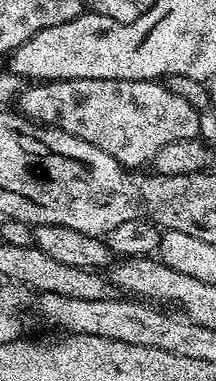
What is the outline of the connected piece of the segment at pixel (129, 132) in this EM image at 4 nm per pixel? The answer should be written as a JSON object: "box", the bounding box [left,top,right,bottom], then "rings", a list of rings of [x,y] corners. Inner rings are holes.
{"box":[19,79,200,169],"rings":[[[55,79],[52,81],[37,81],[32,85],[26,86],[24,93],[19,96],[20,114],[26,119],[31,119],[35,123],[43,123],[47,127],[61,127],[67,133],[71,133],[75,137],[79,137],[83,141],[87,141],[91,145],[95,145],[95,149],[103,149],[103,153],[111,153],[111,157],[115,157],[115,161],[119,161],[123,167],[130,169],[141,169],[146,165],[145,162],[154,160],[159,153],[159,149],[163,149],[163,145],[171,145],[171,141],[187,141],[195,139],[199,136],[199,115],[200,110],[193,108],[183,99],[177,97],[175,93],[171,93],[170,89],[165,87],[164,82],[154,81],[151,79],[140,79],[139,81],[123,81],[122,79]]]}

